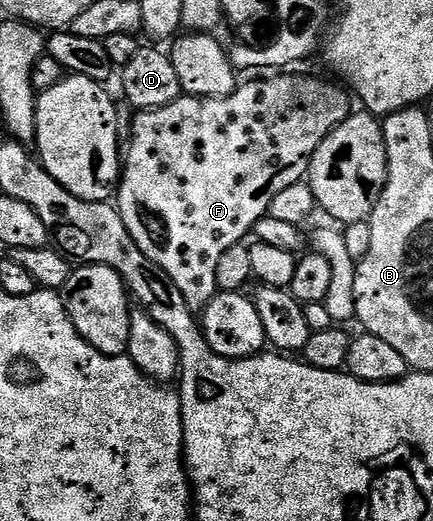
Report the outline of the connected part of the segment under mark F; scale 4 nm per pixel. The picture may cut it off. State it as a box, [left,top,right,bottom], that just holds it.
[118,72,353,312]

